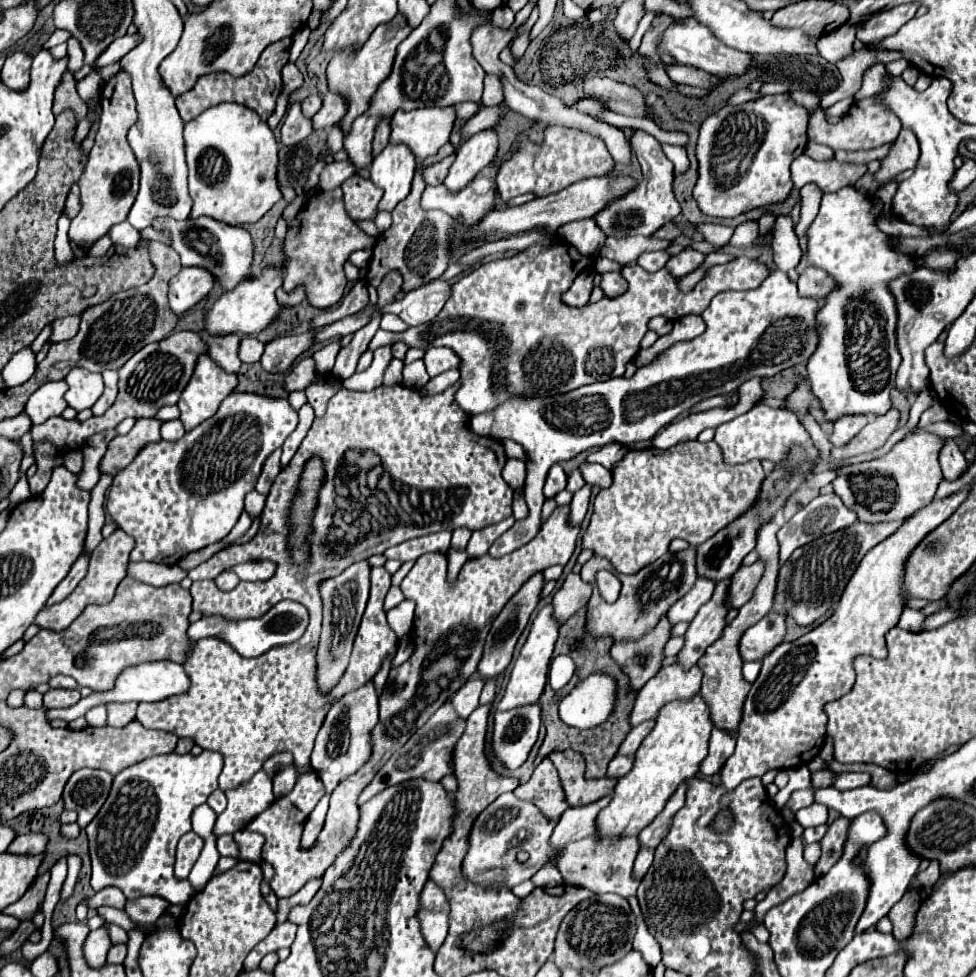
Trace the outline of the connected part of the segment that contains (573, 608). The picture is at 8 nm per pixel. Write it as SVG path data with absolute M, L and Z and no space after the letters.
M569 574L567 580L563 582L561 590L553 596L553 618L559 624L565 624L575 612L585 608L587 600L591 596L591 586L581 580L577 574Z

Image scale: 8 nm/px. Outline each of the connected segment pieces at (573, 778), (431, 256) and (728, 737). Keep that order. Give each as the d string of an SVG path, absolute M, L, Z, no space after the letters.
M561 750L553 752L549 760L555 764L559 772L561 786L565 790L565 800L569 806L587 806L603 796L607 796L617 780L611 778L597 778L587 780L585 778L585 760L575 750Z
M415 172L415 180L411 186L411 194L407 200L401 200L391 212L393 224L387 232L379 234L375 248L373 248L373 260L367 266L367 284L375 286L381 282L381 276L389 270L397 268L403 274L403 292L413 290L415 286L423 286L435 278L439 278L445 268L449 266L449 242L453 238L453 218L441 210L423 210L419 200L425 190L425 182Z
M713 726L711 738L709 738L709 754L699 766L701 774L705 774L705 776L717 774L719 766L723 764L723 760L727 760L727 756L731 756L733 748L735 748L735 734Z

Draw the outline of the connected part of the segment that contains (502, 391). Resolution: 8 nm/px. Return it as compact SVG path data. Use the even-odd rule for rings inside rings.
M563 240L549 250L551 252L541 246L529 246L519 256L483 262L471 274L453 282L451 296L435 320L415 328L409 326L407 332L397 334L377 330L369 342L369 350L395 342L405 342L413 348L453 348L461 358L461 386L455 392L455 402L472 417L493 412L515 396L537 398L565 394L585 384L623 376L625 364L639 352L647 322L653 316L663 314L669 320L677 320L687 314L701 314L715 294L731 288L751 290L769 276L765 264L753 258L735 258L727 264L711 266L705 278L697 282L689 294L683 294L665 268L647 272L639 264L627 264L621 272L603 274L601 288L605 296L611 298L573 308L567 306L561 296L577 274L588 269L591 258L579 254Z

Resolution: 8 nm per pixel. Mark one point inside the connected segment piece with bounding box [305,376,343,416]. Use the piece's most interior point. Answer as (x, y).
(318, 393)

